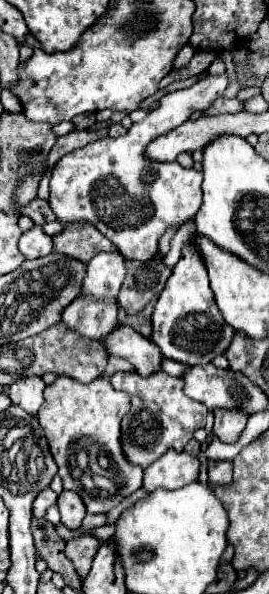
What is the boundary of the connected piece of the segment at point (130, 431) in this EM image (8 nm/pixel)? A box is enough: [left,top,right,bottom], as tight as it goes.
[110,370,208,468]

